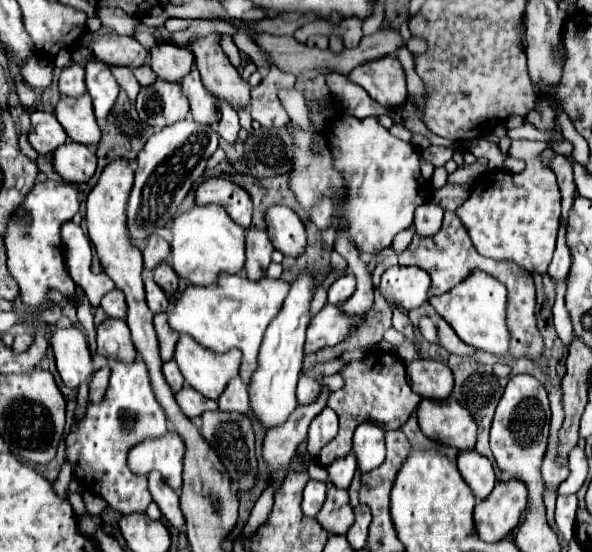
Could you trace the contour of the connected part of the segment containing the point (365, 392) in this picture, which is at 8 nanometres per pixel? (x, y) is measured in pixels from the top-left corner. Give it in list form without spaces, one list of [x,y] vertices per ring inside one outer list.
[[[383,349],[367,351],[363,359],[347,363],[345,367],[341,367],[339,373],[345,379],[345,385],[339,391],[333,391],[327,403],[339,415],[339,433],[329,445],[321,449],[319,453],[321,465],[329,465],[337,457],[343,457],[351,451],[351,437],[357,425],[371,421],[383,427],[385,431],[399,429],[401,425],[405,425],[405,421],[409,419],[409,415],[415,411],[415,407],[421,401],[421,397],[413,393],[407,383],[405,363],[393,351],[383,351]]]

